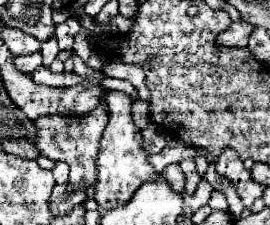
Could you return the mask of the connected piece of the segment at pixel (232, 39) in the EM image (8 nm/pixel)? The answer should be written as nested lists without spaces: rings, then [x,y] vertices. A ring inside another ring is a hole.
[[[245,21],[231,23],[227,31],[219,33],[215,39],[215,47],[247,47],[247,39],[251,35],[251,25]]]

